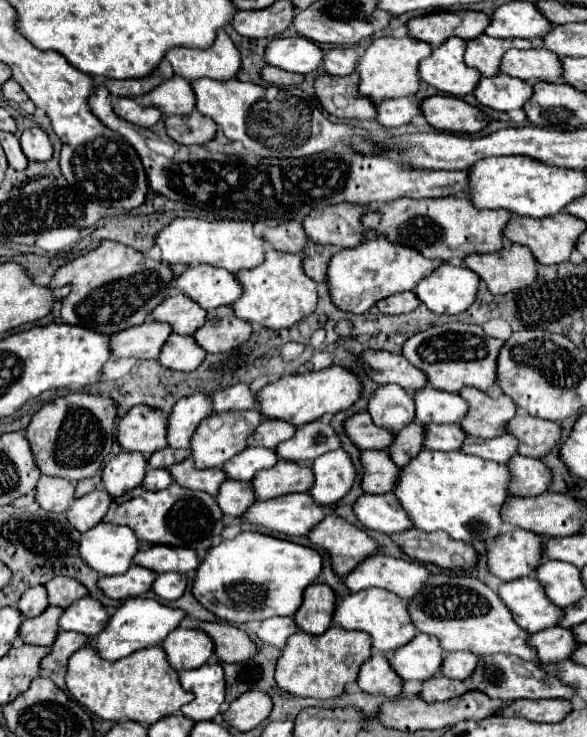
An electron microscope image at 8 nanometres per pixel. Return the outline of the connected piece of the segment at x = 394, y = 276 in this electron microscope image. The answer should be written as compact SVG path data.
M373 238L355 248L339 250L337 254L333 254L327 268L329 294L337 308L353 314L363 314L381 298L415 290L419 280L435 272L439 264L439 260L429 260L411 246L389 242L387 238Z

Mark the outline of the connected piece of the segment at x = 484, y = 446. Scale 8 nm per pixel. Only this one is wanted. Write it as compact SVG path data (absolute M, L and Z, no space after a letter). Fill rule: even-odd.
M503 434L497 438L473 438L473 436L469 436L463 442L461 452L479 456L483 460L493 460L493 462L505 464L511 456L517 454L517 440L509 434Z

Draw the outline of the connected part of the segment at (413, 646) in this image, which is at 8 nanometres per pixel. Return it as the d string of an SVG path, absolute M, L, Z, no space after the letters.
M419 632L409 644L391 652L387 660L401 680L427 680L439 672L443 648L435 636Z

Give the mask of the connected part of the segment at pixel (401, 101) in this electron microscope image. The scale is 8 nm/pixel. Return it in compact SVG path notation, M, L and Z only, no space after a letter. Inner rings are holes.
M387 98L375 104L377 122L381 126L401 126L411 122L413 116L419 116L419 102L415 98Z

